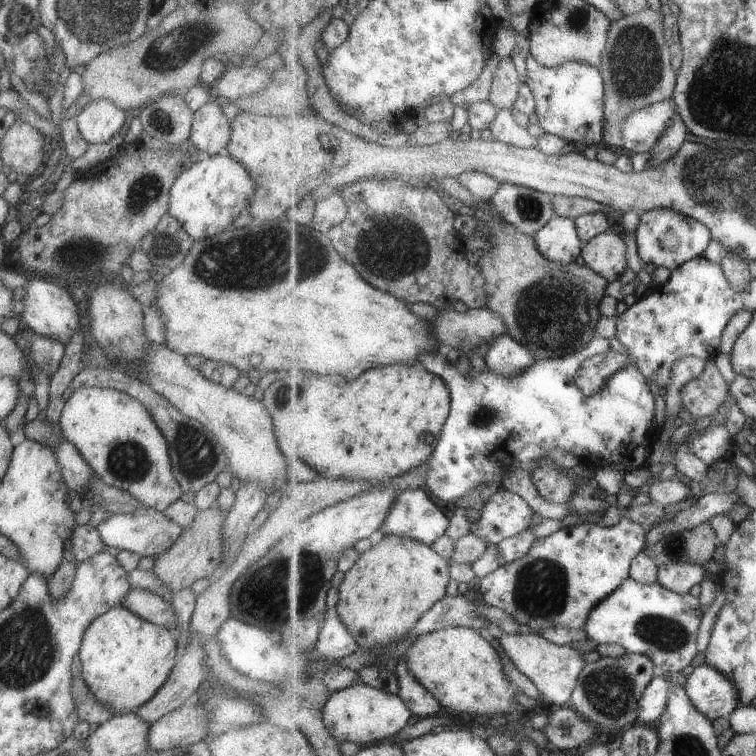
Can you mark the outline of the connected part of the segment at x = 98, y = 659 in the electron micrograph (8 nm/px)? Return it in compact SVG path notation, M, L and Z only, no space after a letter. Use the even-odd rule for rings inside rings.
M119 605L102 616L94 618L92 624L86 628L78 654L82 660L81 678L92 694L98 698L98 702L108 706L112 714L124 715L136 711L136 708L149 702L158 693L158 690L164 686L164 682L168 680L180 653L180 646L171 631L164 627L157 627L140 618L138 614L134 614L132 610Z

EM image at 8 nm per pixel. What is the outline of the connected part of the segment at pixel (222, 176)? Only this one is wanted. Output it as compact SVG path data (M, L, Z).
M227 153L203 155L185 172L182 172L170 188L168 210L182 229L194 240L210 239L229 229L243 210L247 210L254 198L254 180L248 170Z

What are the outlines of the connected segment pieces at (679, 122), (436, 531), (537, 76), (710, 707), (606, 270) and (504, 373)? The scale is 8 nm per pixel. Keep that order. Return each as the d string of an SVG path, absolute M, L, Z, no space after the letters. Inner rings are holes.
M676 112L676 116L674 116L672 122L673 124L666 130L662 139L659 140L653 149L653 159L649 165L659 166L664 162L668 162L670 158L673 158L680 152L682 146L688 140L688 132L691 131L680 112Z
M424 488L408 490L396 502L382 532L384 535L402 536L434 544L447 535L451 520L438 508Z
M530 54L527 60L528 85L538 102L539 125L546 133L580 146L604 145L607 125L605 74L592 64L571 61L558 67L546 67Z
M707 663L697 667L689 676L686 688L694 704L712 720L730 719L743 704L738 684Z
M607 231L586 244L583 257L589 268L602 274L610 283L620 281L628 272L628 244L624 234Z
M511 335L500 336L489 349L485 357L488 369L502 378L518 378L524 376L536 362L534 352L528 346L521 344Z

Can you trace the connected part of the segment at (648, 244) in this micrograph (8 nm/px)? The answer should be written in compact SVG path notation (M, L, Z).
M664 208L641 214L641 225L636 234L642 263L653 264L656 268L667 267L671 272L703 256L713 241L713 233L708 226L680 212Z

